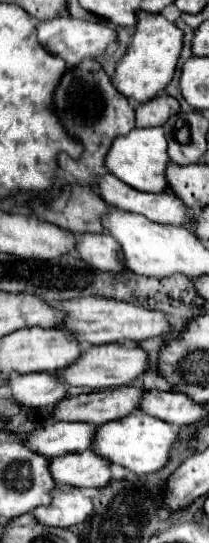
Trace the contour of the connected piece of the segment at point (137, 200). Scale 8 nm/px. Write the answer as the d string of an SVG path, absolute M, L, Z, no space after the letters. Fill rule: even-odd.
M103 174L95 178L95 186L99 196L109 204L125 212L137 212L147 216L157 224L175 224L175 226L189 226L189 214L183 202L173 192L159 192L147 194L139 192L113 174Z

